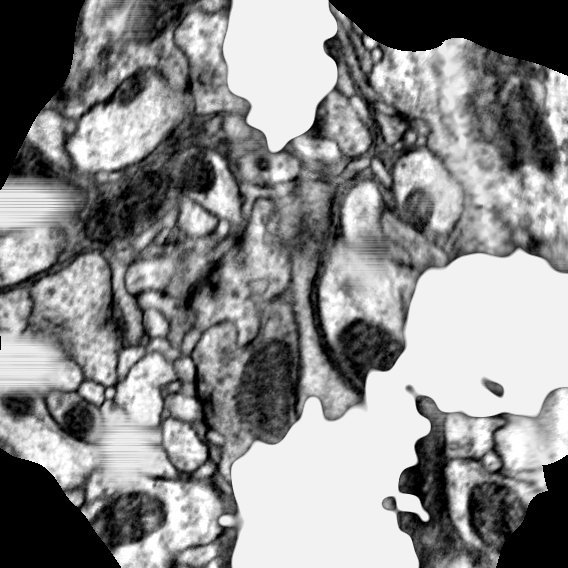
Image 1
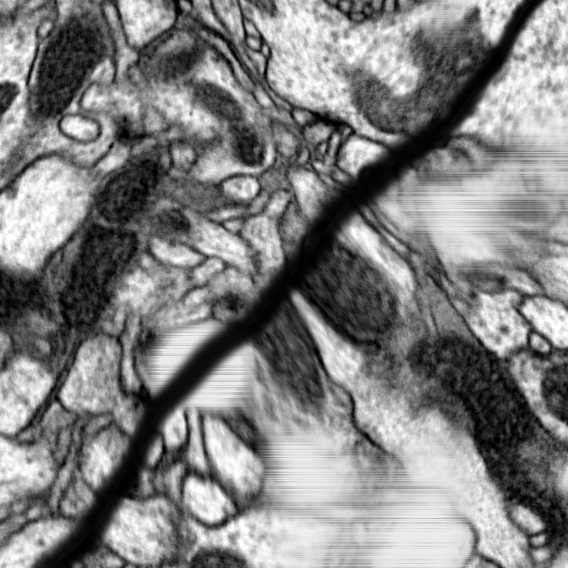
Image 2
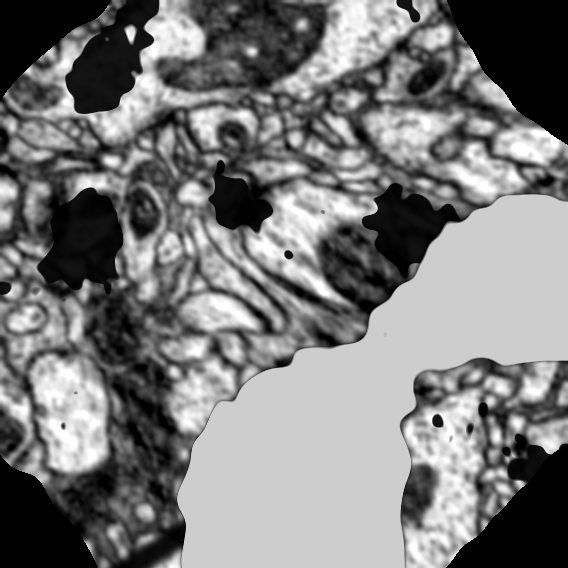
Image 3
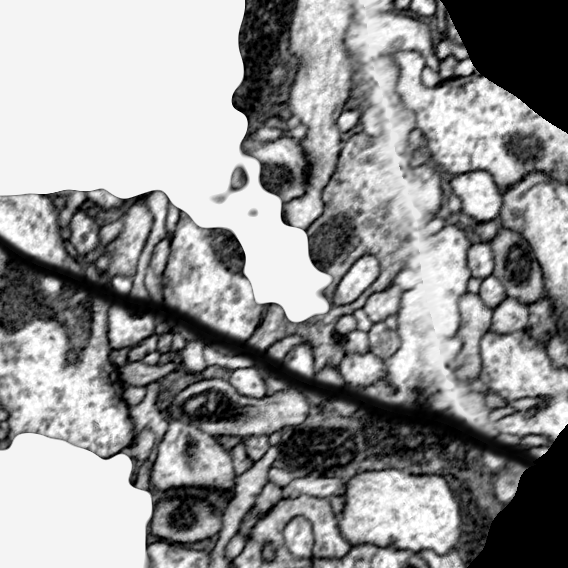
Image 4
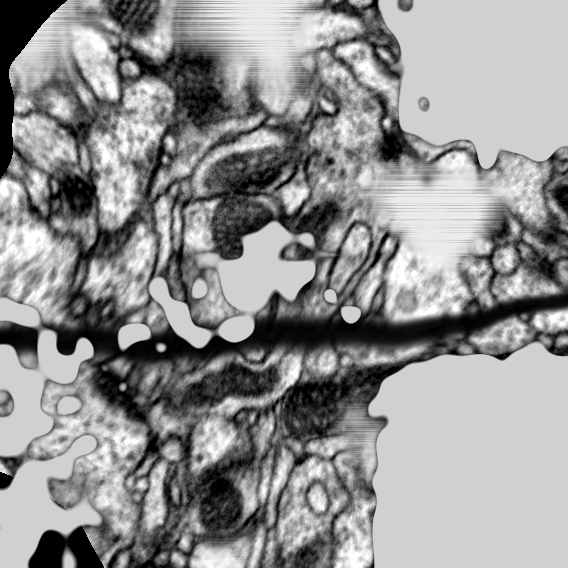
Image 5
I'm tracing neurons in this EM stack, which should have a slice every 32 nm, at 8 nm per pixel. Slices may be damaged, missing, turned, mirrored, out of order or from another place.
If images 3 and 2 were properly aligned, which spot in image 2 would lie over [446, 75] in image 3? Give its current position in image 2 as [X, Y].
[534, 223]

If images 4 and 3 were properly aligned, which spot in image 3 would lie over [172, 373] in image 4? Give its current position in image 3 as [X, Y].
[168, 173]

